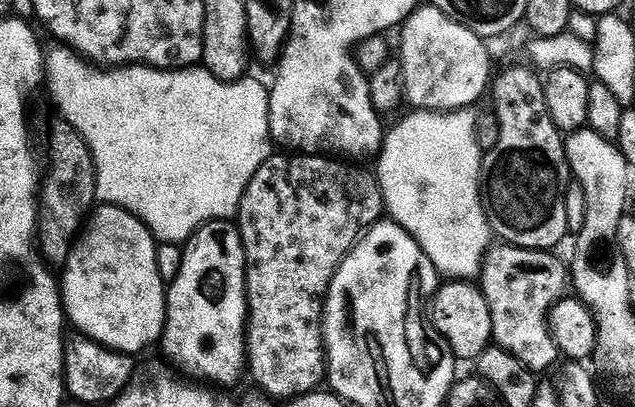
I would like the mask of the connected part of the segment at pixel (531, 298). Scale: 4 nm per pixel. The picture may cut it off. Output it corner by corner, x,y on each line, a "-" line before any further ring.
518,250
516,255
532,255
528,263
536,263
536,271
508,265
504,268
506,279
494,279
483,284
482,290
493,319
493,340
499,348
519,360
525,370
538,375
560,359
556,341
549,333
547,313
567,292
568,267
549,251

